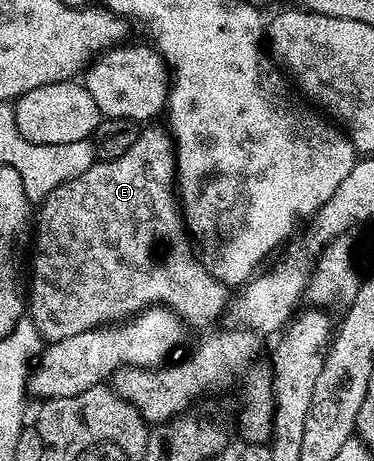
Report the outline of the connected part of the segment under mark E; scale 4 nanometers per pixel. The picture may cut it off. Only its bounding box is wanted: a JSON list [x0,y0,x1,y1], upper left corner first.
[26,126,230,342]

